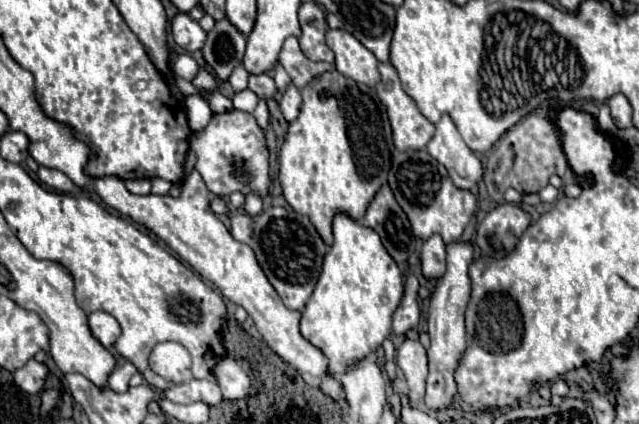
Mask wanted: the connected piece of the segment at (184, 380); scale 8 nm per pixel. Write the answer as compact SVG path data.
M158 343L148 361L150 369L172 383L170 389L164 389L164 397L174 403L194 403L202 401L206 405L218 405L222 393L218 383L198 381L190 373L190 353L180 343Z

